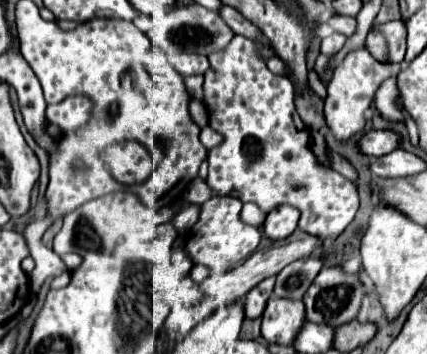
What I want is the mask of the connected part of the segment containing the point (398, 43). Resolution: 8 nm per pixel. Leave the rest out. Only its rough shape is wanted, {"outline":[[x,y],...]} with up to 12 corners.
{"outline":[[403,21],[379,25],[387,35],[391,63],[401,63],[407,51]]}

